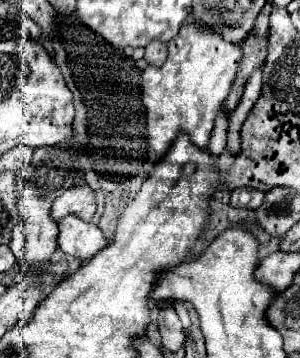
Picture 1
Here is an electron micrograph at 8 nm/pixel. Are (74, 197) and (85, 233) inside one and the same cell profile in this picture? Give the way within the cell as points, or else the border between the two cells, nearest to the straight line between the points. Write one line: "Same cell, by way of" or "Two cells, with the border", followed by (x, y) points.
Two cells, with the border (58, 225), (60, 221), (63, 221), (70, 215), (78, 216), (83, 222), (92, 222)

